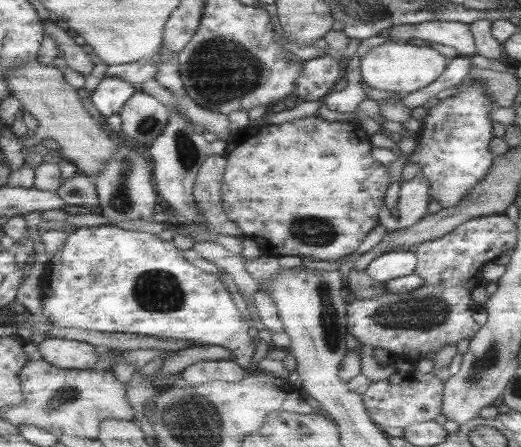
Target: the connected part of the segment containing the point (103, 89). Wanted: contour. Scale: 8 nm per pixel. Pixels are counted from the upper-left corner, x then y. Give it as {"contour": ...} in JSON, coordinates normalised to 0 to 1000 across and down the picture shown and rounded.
{"contour":[[[203,170],[179,206],[177,221],[186,246],[205,264],[230,257],[263,204],[265,192],[251,183]]]}

